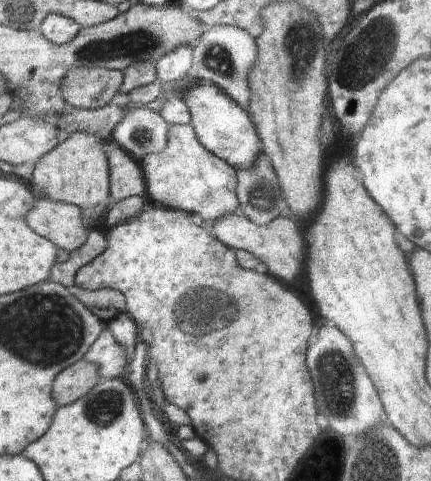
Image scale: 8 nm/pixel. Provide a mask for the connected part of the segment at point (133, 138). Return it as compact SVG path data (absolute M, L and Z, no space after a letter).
M144 106L126 113L112 134L124 151L142 159L145 155L162 151L170 126L158 112Z

